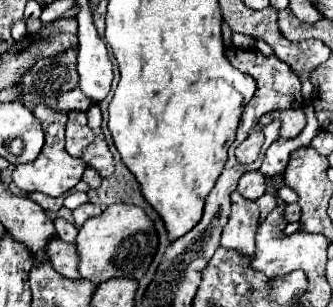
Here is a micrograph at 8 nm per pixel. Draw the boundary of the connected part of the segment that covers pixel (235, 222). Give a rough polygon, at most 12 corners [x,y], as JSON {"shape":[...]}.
{"shape":[[231,193],[221,245],[251,257],[261,219],[277,207],[269,193],[255,201]]}

